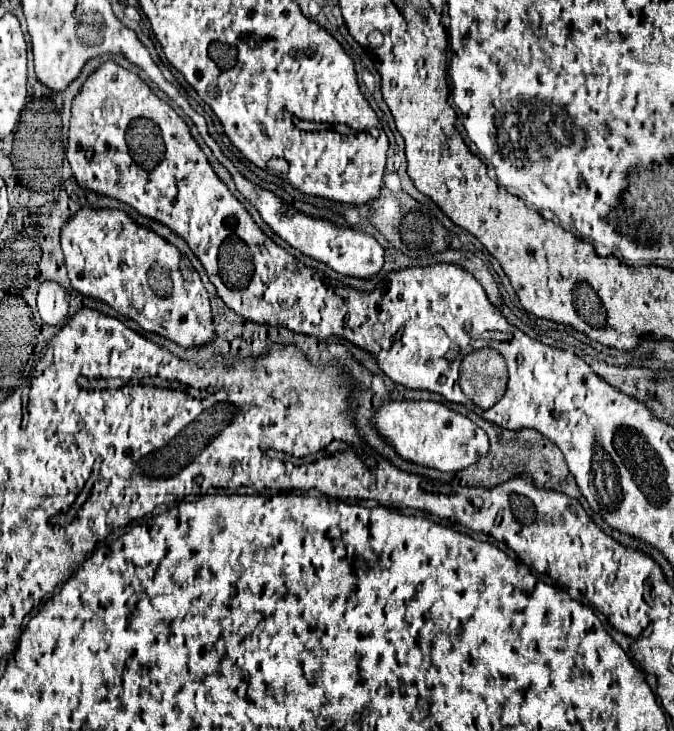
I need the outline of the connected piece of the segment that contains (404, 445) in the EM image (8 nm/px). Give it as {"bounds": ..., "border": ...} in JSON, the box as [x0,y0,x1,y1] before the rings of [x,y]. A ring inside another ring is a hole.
{"bounds":[371,400,489,472],"border":[[[391,400],[375,410],[375,414],[371,416],[371,424],[377,428],[379,436],[385,438],[385,442],[397,452],[397,456],[407,462],[443,472],[463,470],[489,452],[487,434],[467,416],[449,410],[439,402]]]}

